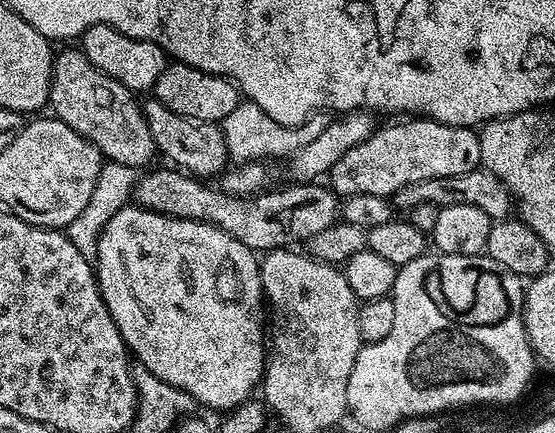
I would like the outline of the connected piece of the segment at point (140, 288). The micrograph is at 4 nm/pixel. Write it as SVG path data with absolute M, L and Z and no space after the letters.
M130 205L119 209L107 221L107 225L101 230L101 236L97 242L97 258L95 260L97 283L101 287L101 296L123 337L129 354L136 362L147 368L159 381L167 381L167 385L178 387L185 392L190 400L202 403L213 411L224 413L232 407L238 407L258 390L261 376L265 369L265 357L267 354L267 311L263 306L261 294L261 269L258 256L243 241L235 241L223 229L213 227L209 223L200 223L190 219L176 219L163 213L149 211L146 207Z

